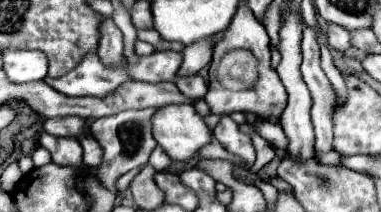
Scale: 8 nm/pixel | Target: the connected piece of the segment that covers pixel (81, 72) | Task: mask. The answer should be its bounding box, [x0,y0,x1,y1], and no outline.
[45,54,127,96]

